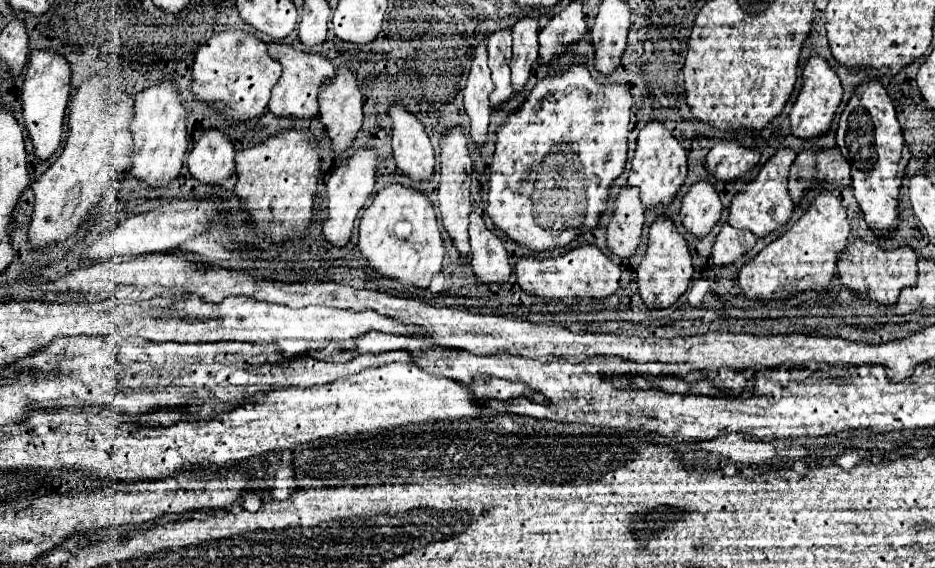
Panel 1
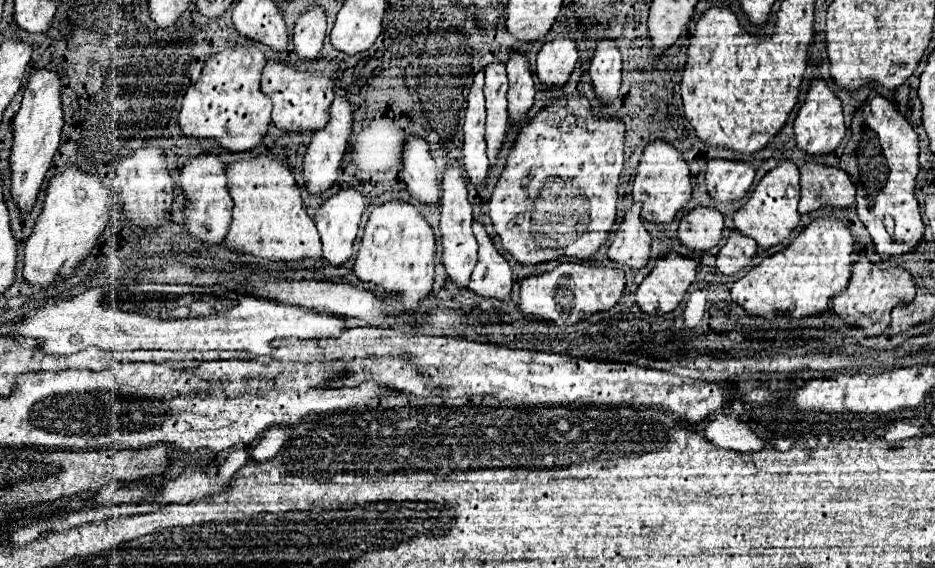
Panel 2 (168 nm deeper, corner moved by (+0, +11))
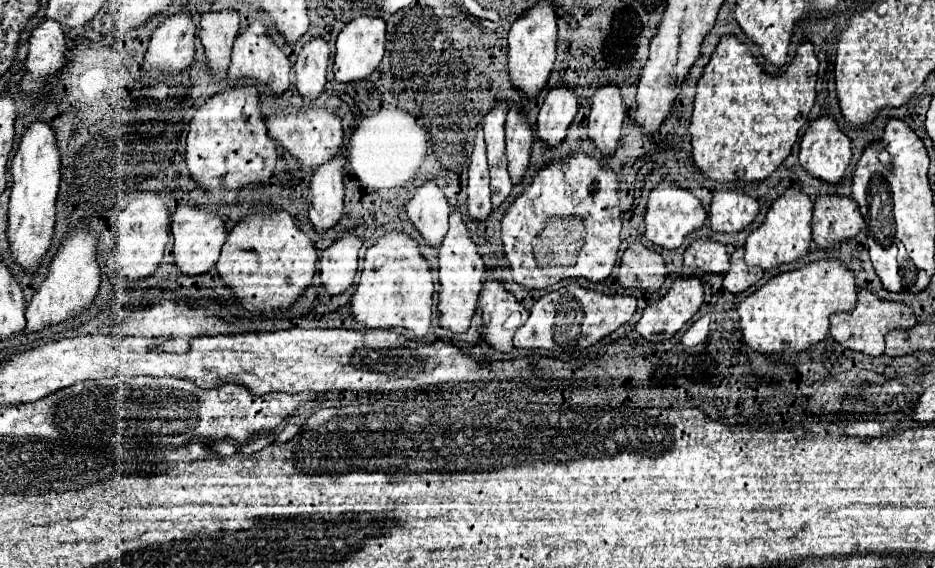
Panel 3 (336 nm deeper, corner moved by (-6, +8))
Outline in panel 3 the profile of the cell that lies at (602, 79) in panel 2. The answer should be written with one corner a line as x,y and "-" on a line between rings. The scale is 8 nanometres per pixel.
616,82
600,84
592,98
592,112
588,118
588,136
610,156
620,140
620,130
626,118
626,106
622,100
620,86

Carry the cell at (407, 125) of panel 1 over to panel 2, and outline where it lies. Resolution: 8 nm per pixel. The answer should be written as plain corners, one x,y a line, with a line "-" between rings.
412,139
404,147
404,183
412,199
426,205
440,205
440,189
436,181
436,165
428,151
428,143

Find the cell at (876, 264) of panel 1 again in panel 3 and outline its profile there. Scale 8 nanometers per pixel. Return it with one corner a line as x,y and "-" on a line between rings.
860,288
858,302
856,302
856,308
852,312
838,312
838,314
830,316
830,334
844,348
878,356
878,354
884,354
884,336
890,330
912,328
914,324
916,324
916,316
908,304
882,300
872,290

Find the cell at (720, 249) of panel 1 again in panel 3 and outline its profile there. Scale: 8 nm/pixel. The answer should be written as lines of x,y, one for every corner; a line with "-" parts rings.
732,258
732,266
730,272
724,276
724,288
738,294
744,292
746,288
750,288
752,284
756,284
762,278
764,270
756,268
756,266
748,266
744,264
742,258

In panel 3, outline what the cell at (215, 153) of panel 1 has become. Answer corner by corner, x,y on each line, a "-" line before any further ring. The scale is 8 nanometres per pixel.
190,202
180,204
172,214
172,236
174,236
174,262
186,276
204,274
214,268
222,244
226,242
226,222
216,214
212,206
196,206

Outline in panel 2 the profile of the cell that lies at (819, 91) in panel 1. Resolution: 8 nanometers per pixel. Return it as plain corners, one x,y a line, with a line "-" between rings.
822,79
812,81
806,101
804,101
800,113
796,115
794,133
796,133
798,149
802,149
808,155
830,155
840,147
844,133
846,133
846,125
844,125
844,117
842,117
842,103
830,91
826,81
822,81

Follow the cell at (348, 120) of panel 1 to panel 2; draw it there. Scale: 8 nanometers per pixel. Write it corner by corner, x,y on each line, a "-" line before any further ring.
338,95
330,107
330,121
326,129
312,135
312,143
308,145
308,151
304,155
302,173
304,173
304,185
310,195
320,195
338,183
338,167
348,149
350,135
352,135
352,105

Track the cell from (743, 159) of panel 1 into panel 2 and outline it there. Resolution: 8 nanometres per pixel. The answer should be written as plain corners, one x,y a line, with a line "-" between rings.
708,161
706,191
714,201
732,203
742,199
754,181
754,167
744,161

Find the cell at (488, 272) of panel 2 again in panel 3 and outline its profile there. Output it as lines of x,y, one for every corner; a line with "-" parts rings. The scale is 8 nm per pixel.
494,268
488,270
488,280
484,280
484,288
478,296
478,306
484,318
484,334
490,346
500,352
510,352
514,332
530,314
500,280
492,278
492,272

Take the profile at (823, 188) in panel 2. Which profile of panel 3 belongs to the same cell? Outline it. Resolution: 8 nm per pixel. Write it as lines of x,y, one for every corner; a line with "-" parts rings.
818,194
812,214
812,238
818,248
828,248
834,242
854,238
864,228
864,218
856,202
848,196

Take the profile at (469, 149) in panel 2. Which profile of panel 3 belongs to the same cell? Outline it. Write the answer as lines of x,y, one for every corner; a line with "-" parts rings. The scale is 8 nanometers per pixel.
482,124
476,126
474,150
468,166
468,214
476,220
486,220
492,212
490,204
490,180
488,180
488,162
486,162
486,144

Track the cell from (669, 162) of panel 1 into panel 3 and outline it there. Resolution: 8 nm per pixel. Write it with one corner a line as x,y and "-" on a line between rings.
660,180
658,188
650,192
648,206
646,206
646,232
644,236
662,248
678,248
684,240
684,236
696,228
700,228
706,222
706,210
702,208
702,202
692,194
692,190
680,188
676,182

